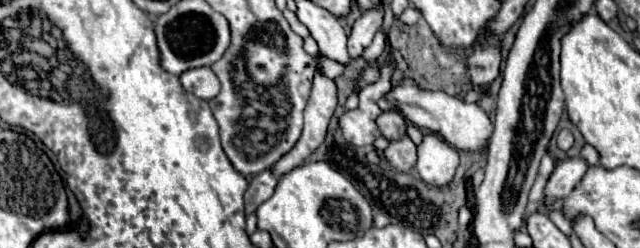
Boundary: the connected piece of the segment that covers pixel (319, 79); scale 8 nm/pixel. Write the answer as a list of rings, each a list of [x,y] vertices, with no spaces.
[[[317,66],[311,96],[305,108],[305,128],[299,142],[289,150],[279,162],[271,166],[275,178],[291,172],[295,166],[301,166],[325,140],[327,124],[337,108],[337,84],[335,80],[327,78],[323,70]]]

